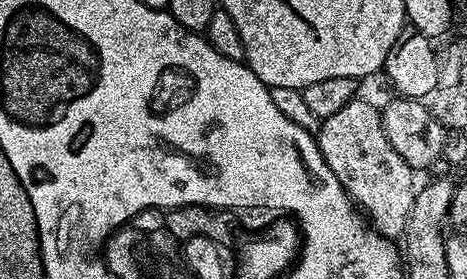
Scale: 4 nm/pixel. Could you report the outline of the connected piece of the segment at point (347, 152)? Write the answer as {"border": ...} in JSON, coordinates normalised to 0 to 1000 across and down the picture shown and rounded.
{"border":[[[771,355],[737,369],[715,412],[687,423],[677,516],[694,584],[743,706],[779,767],[790,817],[829,857],[859,853],[889,706],[891,620],[857,556],[848,556],[848,541],[839,541],[839,520],[822,484],[812,394]]]}

